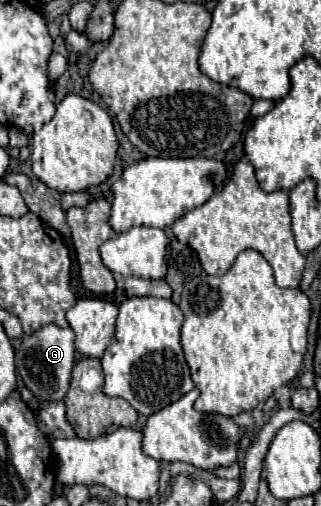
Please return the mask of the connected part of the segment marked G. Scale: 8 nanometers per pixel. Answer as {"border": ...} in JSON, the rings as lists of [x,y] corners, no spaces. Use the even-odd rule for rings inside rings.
{"border":[[[49,324],[31,336],[23,338],[17,352],[17,370],[25,386],[41,402],[59,402],[69,392],[71,370],[75,366],[75,332],[71,328],[59,328]]]}

